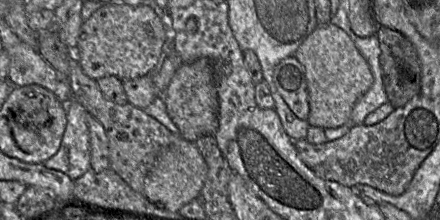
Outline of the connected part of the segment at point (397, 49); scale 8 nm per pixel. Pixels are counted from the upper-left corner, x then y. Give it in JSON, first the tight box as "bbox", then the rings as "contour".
{"bbox":[379,27,421,108],"contour":[[[379,27],[382,82],[394,108],[404,106],[421,94],[421,64],[413,44],[399,31]]]}

